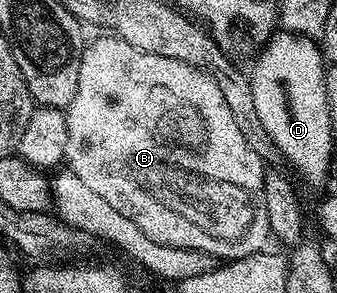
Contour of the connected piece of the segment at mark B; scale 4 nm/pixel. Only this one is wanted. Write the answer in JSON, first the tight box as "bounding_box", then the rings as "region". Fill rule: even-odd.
{"bounding_box":[65,34,271,262],"region":[[[105,34],[98,40],[90,39],[81,51],[79,62],[79,90],[75,90],[75,98],[69,104],[65,117],[67,118],[67,150],[65,160],[68,171],[74,172],[84,184],[99,198],[105,199],[110,206],[115,206],[119,214],[131,218],[151,242],[159,242],[167,246],[183,248],[190,253],[210,252],[218,256],[218,261],[228,262],[238,260],[262,251],[265,243],[270,243],[271,233],[267,216],[267,202],[265,201],[265,173],[266,161],[262,160],[251,146],[247,146],[247,138],[243,138],[243,130],[239,130],[239,122],[235,122],[235,114],[231,114],[231,106],[227,106],[227,98],[223,98],[223,90],[208,72],[193,68],[190,64],[179,62],[175,58],[167,58],[163,54],[144,52],[131,46],[116,34]]]}

